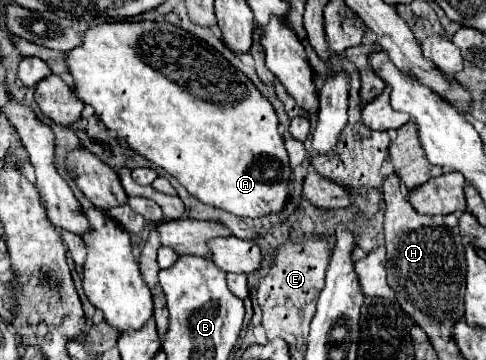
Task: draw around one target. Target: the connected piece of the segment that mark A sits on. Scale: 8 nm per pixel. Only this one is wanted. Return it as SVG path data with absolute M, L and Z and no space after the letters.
M142 20L142 22L104 22L98 26L92 26L84 32L82 44L66 54L66 66L74 78L72 90L74 90L76 98L82 100L84 104L92 106L98 120L104 122L108 130L114 130L120 138L124 138L136 154L144 156L154 166L164 168L200 202L228 210L236 216L250 216L250 218L270 214L270 212L280 212L284 208L286 198L292 190L292 184L290 184L292 170L288 164L288 152L284 150L284 140L278 134L276 112L274 112L272 104L256 90L256 86L240 70L230 66L230 62L216 48L208 46L206 42L194 38L190 32L178 28L176 24L170 24L170 22L148 22L148 20Z

